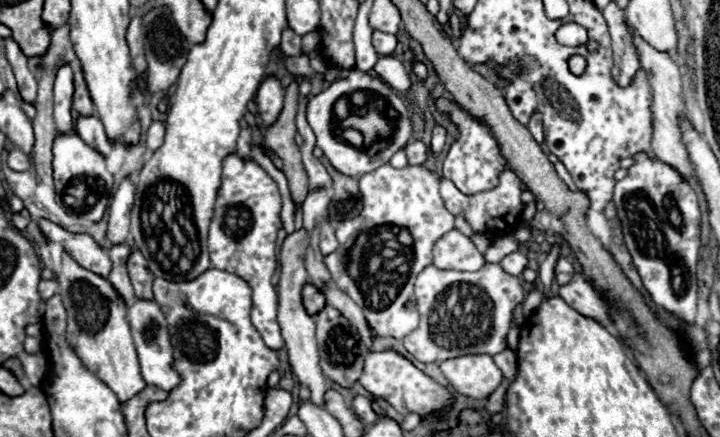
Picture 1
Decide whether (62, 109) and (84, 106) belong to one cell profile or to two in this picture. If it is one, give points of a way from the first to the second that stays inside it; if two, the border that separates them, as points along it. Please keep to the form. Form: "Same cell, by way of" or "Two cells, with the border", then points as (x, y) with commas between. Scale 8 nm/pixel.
Two cells, with the border (73, 109), (72, 101), (74, 98), (75, 91), (73, 82), (74, 67)

